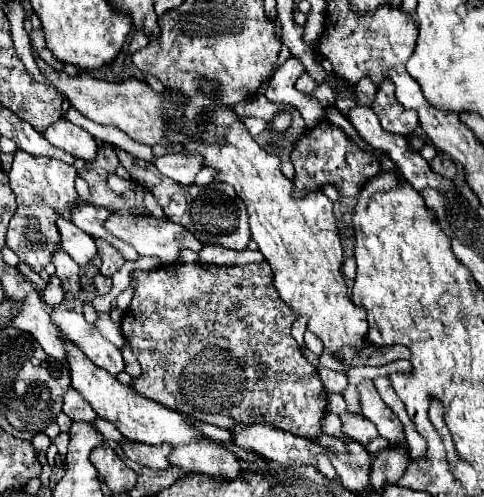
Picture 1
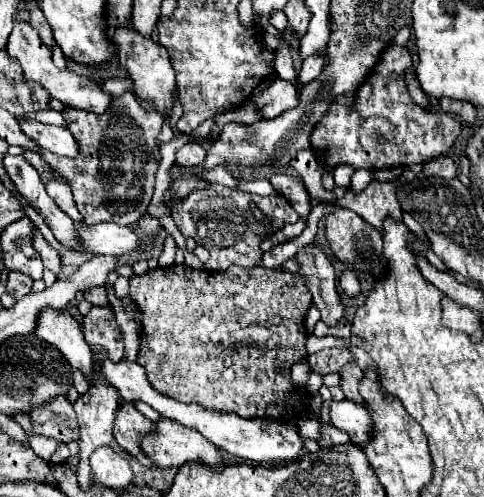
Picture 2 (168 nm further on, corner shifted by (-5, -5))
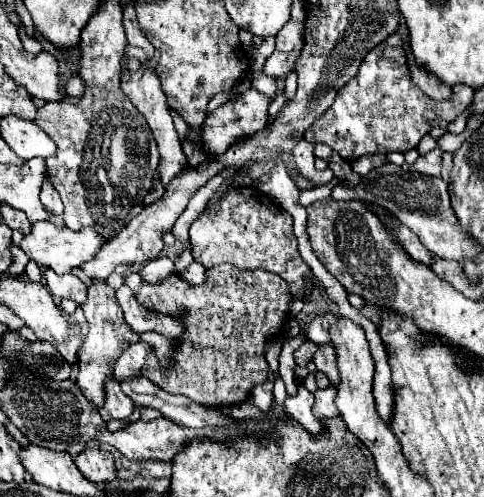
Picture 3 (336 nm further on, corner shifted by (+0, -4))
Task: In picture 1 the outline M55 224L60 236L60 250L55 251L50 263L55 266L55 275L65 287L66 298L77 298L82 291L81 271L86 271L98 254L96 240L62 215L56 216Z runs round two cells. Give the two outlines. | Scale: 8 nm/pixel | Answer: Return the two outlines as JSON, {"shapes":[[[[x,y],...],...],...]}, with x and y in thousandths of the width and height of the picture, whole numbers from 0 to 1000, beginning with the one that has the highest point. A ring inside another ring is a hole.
{"shapes":[[[[128,433],[116,435],[114,451],[124,475],[124,503],[138,509],[167,545],[178,545],[202,511],[198,483]]],[[[130,503],[114,505],[103,529],[114,535],[114,553],[126,561],[128,575],[134,577],[136,600],[159,600],[163,588],[169,586],[169,573],[163,565],[167,551],[163,533],[149,525],[147,517],[138,515]]]]}

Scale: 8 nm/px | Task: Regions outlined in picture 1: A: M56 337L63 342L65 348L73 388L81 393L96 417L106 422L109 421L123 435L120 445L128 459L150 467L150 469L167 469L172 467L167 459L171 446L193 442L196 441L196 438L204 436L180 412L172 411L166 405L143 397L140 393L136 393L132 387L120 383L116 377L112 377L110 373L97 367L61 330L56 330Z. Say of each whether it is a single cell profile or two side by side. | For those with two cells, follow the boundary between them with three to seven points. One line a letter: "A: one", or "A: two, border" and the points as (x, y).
A: two, border (123, 437), (149, 444), (159, 444), (163, 441), (170, 446)

